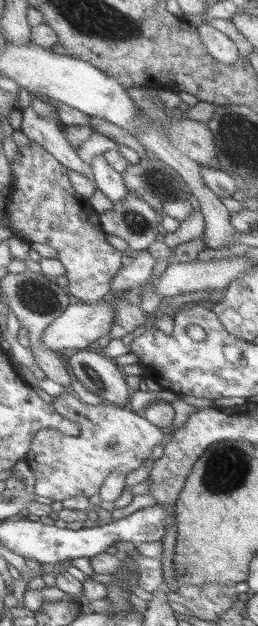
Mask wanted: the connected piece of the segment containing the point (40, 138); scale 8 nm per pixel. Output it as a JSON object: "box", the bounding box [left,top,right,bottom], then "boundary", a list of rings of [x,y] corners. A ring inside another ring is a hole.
{"box":[20,107,94,182],"boundary":[[[27,107],[22,111],[22,125],[20,131],[29,141],[39,144],[41,148],[45,148],[61,166],[65,166],[68,170],[79,172],[85,178],[89,178],[94,182],[92,168],[89,164],[85,164],[75,150],[71,148],[66,138],[66,133],[58,127],[58,113],[54,112],[54,117],[42,117]]]}

